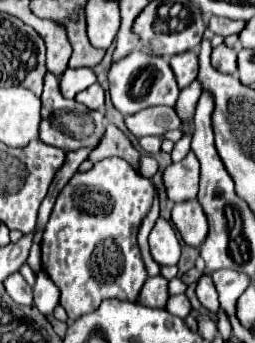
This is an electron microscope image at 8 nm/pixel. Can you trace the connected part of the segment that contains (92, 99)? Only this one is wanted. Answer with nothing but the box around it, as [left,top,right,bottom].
[75,83,105,109]

